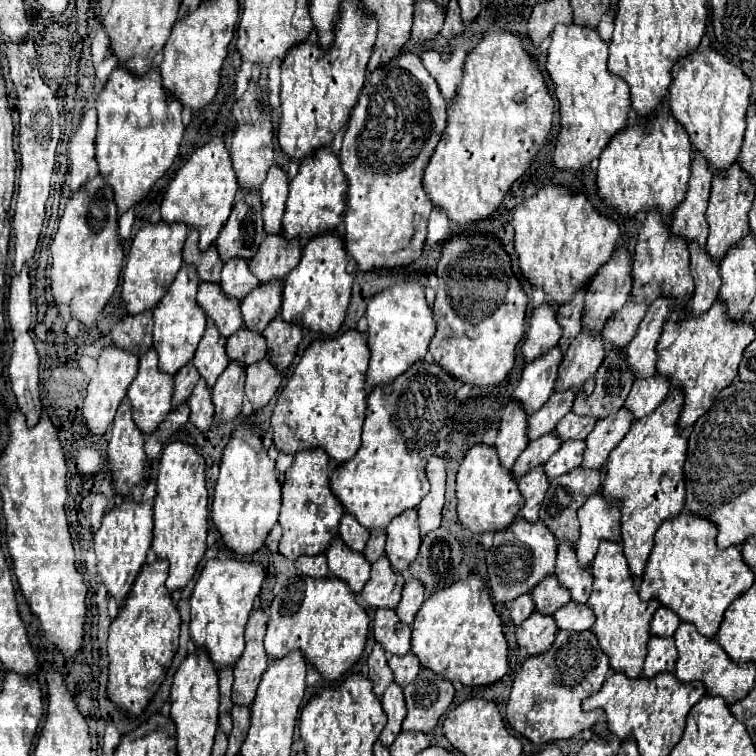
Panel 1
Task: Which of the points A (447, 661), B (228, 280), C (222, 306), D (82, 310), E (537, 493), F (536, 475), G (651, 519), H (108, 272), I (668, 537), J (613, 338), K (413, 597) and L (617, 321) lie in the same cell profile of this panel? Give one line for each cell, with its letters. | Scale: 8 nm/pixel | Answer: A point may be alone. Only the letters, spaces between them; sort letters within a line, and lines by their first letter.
A
B
C
D H
E F
G
I
J L
K

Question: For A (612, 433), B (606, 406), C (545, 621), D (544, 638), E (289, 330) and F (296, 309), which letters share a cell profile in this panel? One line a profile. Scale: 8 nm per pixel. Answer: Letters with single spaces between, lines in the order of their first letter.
A
B
C D
E
F

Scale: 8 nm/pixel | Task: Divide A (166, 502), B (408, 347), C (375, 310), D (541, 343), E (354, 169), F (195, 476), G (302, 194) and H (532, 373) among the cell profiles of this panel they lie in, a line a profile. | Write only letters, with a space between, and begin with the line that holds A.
A F
B C
D
E
G
H

